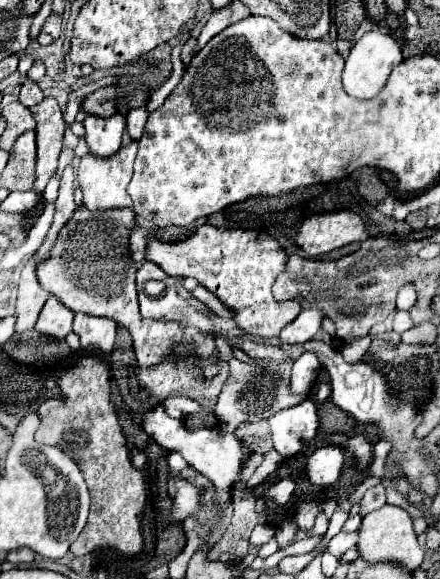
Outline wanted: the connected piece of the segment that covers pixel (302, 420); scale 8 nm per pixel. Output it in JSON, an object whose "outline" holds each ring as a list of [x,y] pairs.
{"outline":[[[307,397],[299,405],[275,413],[267,421],[271,427],[273,447],[283,457],[293,457],[303,451],[319,431],[317,405],[311,397]]]}

